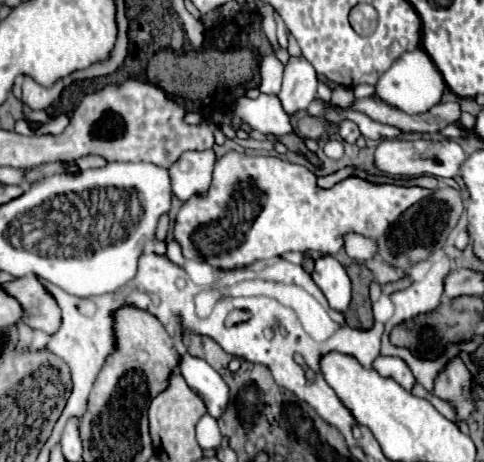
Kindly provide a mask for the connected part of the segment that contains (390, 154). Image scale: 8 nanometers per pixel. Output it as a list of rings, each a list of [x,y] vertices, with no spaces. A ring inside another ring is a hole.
[[[384,139],[376,151],[374,151],[374,165],[378,171],[388,175],[400,175],[400,177],[420,177],[420,175],[432,175],[432,177],[456,177],[460,165],[464,163],[466,155],[462,147],[454,139],[442,139],[442,141],[430,141],[430,139]]]

